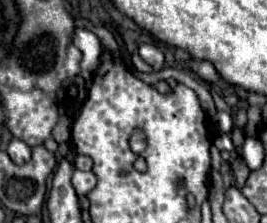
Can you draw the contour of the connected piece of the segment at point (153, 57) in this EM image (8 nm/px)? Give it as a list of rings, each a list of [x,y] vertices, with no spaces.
[[[143,44],[143,46],[139,48],[139,56],[141,56],[147,64],[151,64],[153,70],[161,70],[163,64],[165,64],[163,52],[161,52],[159,48],[155,48],[153,44]]]

